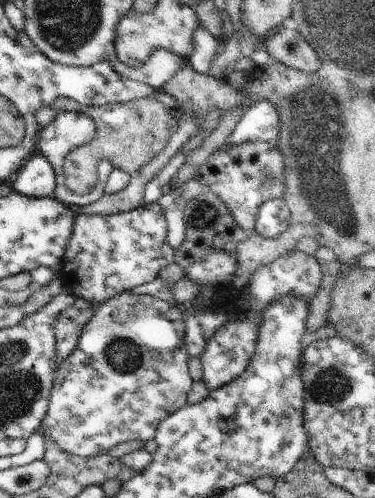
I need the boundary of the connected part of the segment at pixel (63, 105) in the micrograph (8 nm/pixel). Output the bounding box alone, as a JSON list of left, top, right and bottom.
[52,96,179,196]

